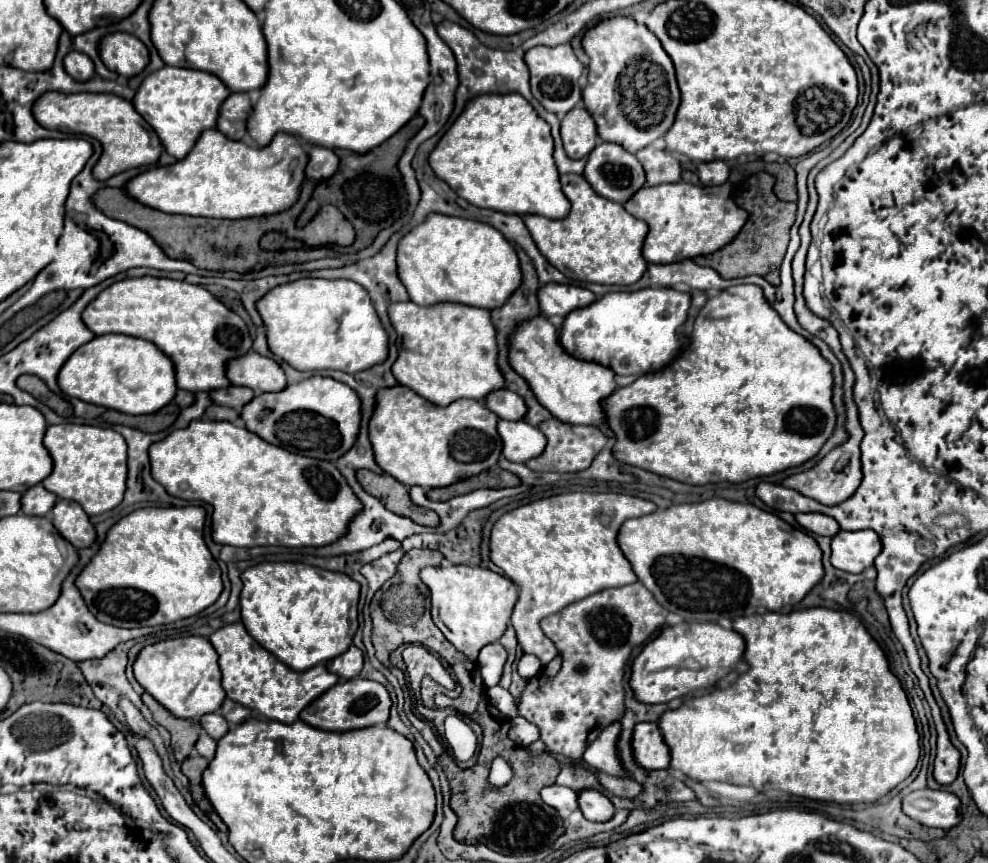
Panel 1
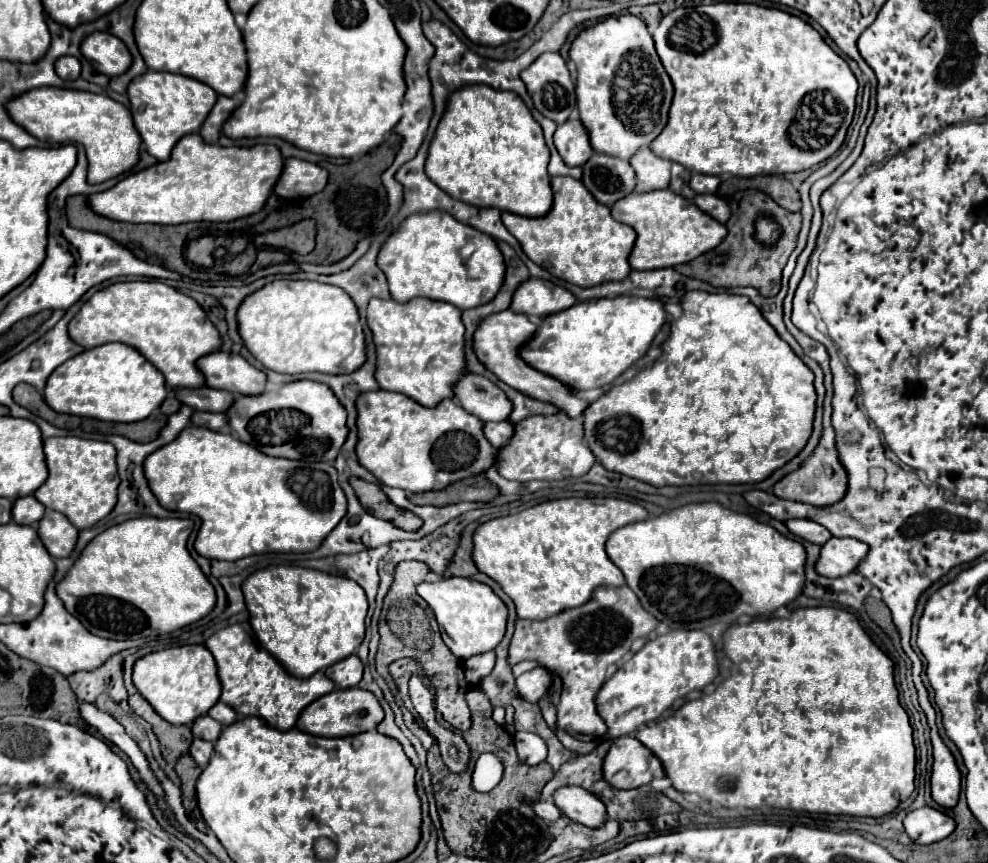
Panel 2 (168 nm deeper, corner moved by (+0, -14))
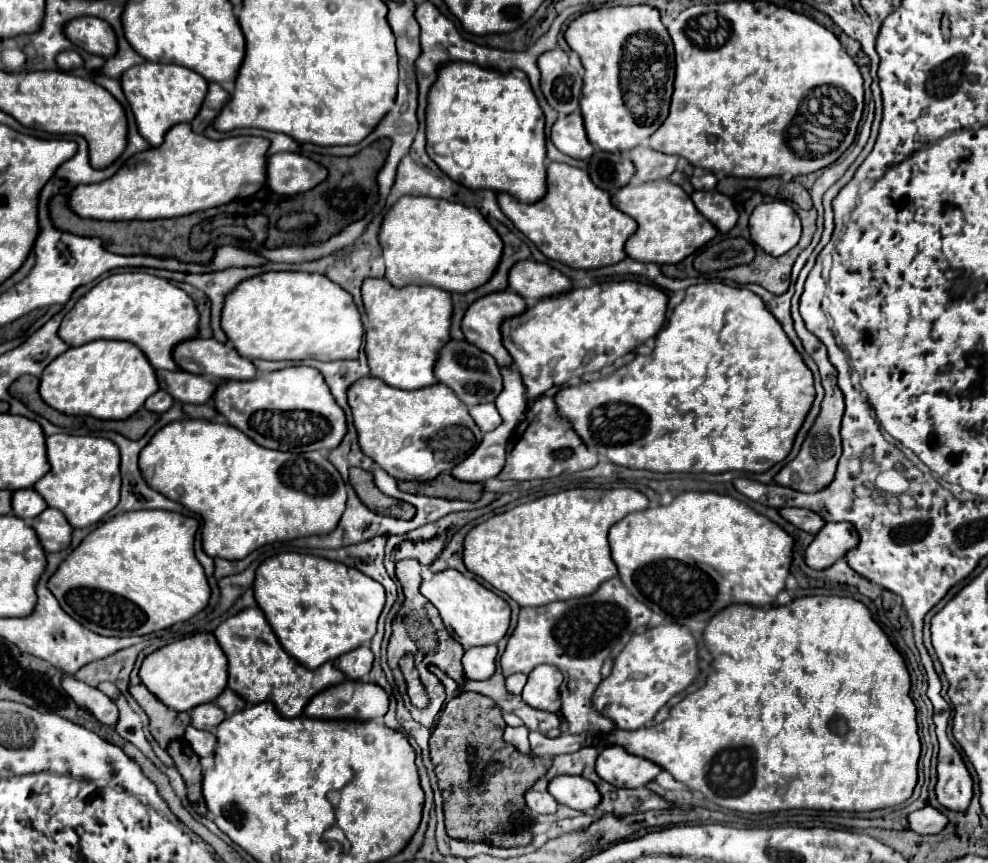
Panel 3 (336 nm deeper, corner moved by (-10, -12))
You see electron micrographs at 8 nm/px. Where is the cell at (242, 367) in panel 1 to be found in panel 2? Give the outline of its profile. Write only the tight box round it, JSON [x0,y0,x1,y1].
[196,352,266,396]

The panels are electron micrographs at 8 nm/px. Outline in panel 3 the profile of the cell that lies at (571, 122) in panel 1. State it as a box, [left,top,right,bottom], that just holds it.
[552,112,594,160]

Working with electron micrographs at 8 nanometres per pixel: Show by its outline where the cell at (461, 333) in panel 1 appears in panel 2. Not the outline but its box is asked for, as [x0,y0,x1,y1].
[366,298,466,406]

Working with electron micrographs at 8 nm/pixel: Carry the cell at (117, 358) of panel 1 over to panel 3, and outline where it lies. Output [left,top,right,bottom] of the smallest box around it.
[40,340,158,420]

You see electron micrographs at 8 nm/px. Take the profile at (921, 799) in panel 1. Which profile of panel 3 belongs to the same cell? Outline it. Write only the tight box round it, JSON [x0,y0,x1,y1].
[908,806,948,834]

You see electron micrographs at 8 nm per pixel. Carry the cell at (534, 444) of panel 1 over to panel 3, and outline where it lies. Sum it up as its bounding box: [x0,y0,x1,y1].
[470,404,502,432]

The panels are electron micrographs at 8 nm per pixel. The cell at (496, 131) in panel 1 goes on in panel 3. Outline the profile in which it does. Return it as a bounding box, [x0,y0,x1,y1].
[426,62,546,202]

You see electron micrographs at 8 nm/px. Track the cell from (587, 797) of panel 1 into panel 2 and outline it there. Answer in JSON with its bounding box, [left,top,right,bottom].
[552,786,606,828]

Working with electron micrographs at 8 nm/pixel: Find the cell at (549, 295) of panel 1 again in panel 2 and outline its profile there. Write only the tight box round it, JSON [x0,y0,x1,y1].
[510,278,576,318]

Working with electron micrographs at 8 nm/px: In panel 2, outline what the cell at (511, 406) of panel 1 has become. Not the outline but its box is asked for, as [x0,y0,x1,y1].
[456,370,512,422]

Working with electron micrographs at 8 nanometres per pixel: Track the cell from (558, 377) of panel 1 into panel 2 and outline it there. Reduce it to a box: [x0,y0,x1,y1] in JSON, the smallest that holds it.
[472,310,588,416]

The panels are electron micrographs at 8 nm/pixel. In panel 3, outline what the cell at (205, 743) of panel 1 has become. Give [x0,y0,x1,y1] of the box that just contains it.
[184,726,216,758]

